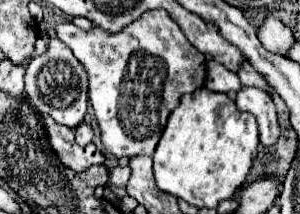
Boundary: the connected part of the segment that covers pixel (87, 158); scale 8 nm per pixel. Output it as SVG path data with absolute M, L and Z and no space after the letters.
M40 116L40 124L46 128L46 136L50 142L50 148L54 148L54 154L62 162L62 166L74 170L74 172L84 172L94 164L102 164L104 156L102 152L96 150L94 144L88 146L78 146L74 142L74 130L56 124L50 120L50 116Z

